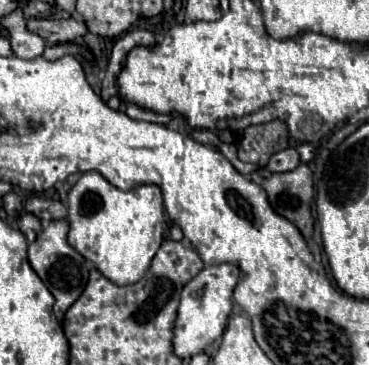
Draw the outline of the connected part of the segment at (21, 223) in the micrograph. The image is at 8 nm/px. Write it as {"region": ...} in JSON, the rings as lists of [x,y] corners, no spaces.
{"region":[[[22,214],[22,218],[18,220],[18,228],[24,232],[24,236],[26,236],[26,240],[28,242],[34,242],[34,238],[36,238],[36,234],[40,232],[40,220],[34,216],[34,214]]]}

